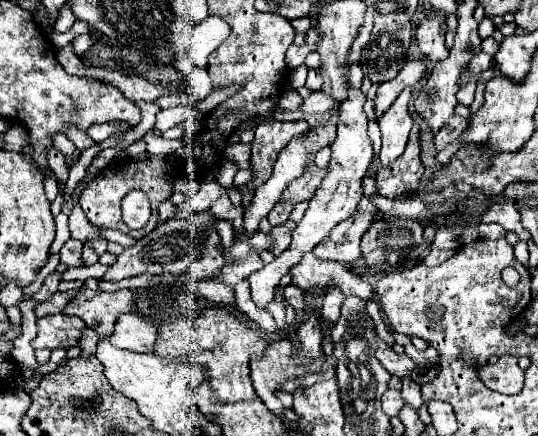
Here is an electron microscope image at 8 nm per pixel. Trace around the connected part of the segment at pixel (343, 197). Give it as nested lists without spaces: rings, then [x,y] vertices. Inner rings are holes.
[[[348,87],[348,97],[340,103],[338,111],[338,131],[336,131],[336,139],[330,143],[330,163],[326,165],[326,175],[320,183],[320,187],[314,191],[312,199],[308,201],[308,209],[302,217],[302,221],[296,225],[296,229],[292,231],[292,243],[288,247],[288,251],[284,251],[282,255],[278,255],[272,263],[264,265],[258,273],[252,273],[248,277],[250,281],[250,291],[252,291],[252,301],[258,307],[264,307],[268,301],[274,299],[274,287],[280,285],[280,279],[288,273],[290,265],[296,265],[298,259],[302,259],[302,253],[312,251],[320,241],[324,241],[330,233],[330,229],[348,219],[358,201],[362,199],[362,187],[360,181],[366,175],[370,163],[372,163],[372,141],[368,137],[368,119],[364,113],[364,103],[366,103],[366,95],[360,89]]]

